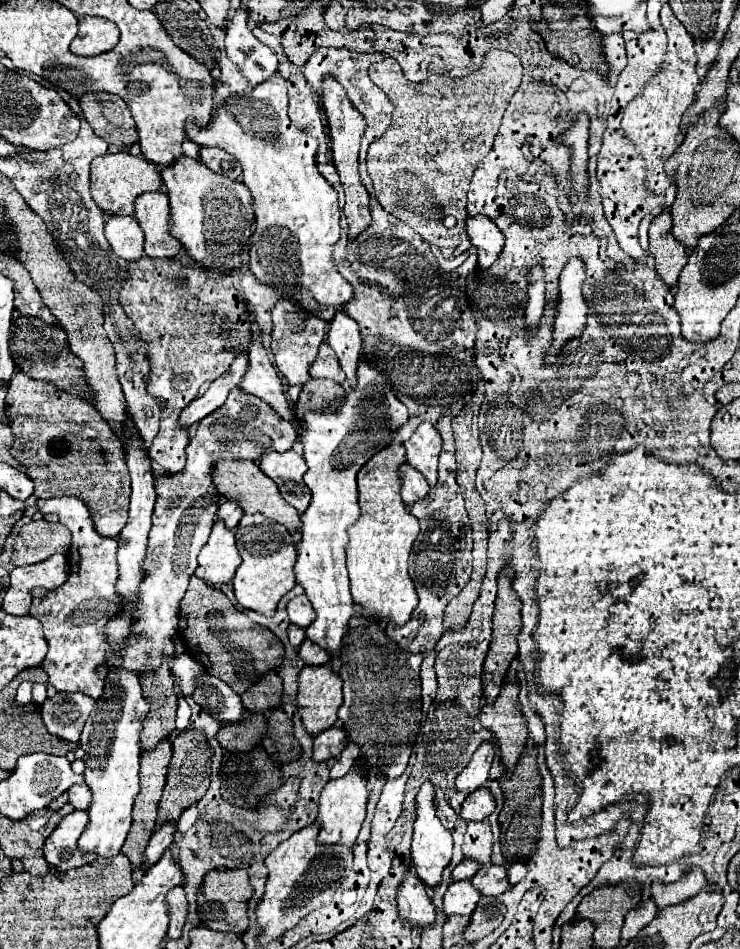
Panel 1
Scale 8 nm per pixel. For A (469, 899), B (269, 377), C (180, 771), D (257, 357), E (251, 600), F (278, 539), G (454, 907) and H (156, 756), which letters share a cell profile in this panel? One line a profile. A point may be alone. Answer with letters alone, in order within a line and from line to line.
A G
B D
C
E F
H

